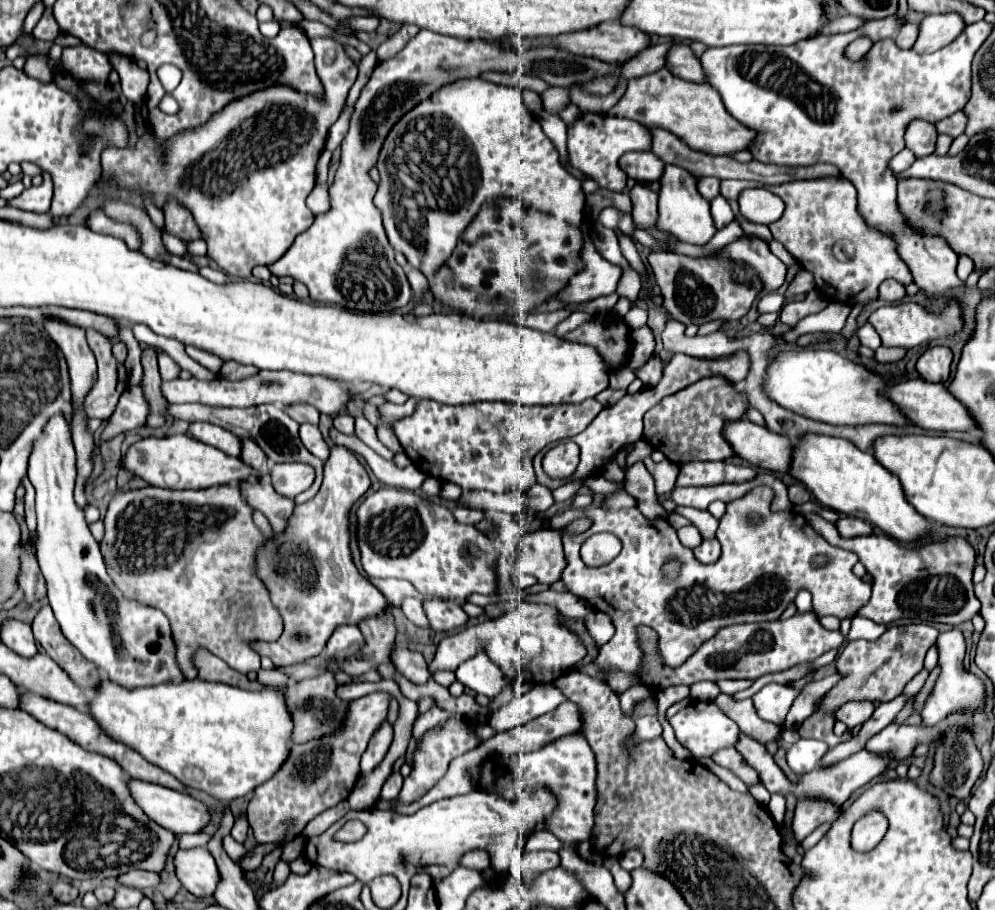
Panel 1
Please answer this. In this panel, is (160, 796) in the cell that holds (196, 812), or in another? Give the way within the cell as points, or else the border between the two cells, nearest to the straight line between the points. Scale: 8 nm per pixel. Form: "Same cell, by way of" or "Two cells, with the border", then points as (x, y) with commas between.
Same cell, by way of (177, 809)

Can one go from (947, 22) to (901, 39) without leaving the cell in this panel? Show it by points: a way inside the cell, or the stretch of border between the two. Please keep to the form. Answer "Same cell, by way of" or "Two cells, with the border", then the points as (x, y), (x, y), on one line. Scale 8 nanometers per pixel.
Two cells, with the border (911, 49), (914, 46), (914, 43), (917, 39), (917, 34), (919, 33), (918, 23)

